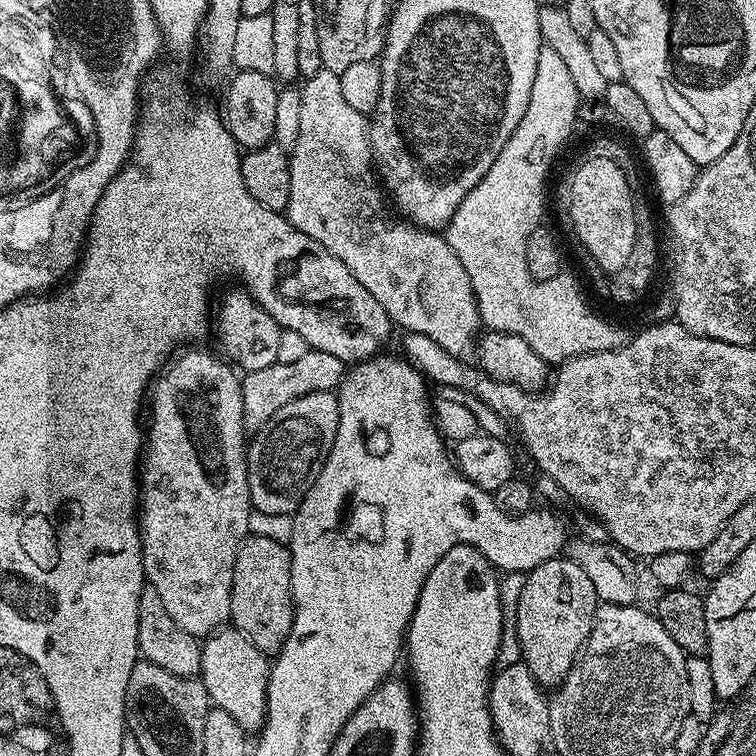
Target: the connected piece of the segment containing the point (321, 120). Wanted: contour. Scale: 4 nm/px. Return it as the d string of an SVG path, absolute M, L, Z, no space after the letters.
M321 70L307 77L303 83L300 88L302 119L298 142L290 149L290 202L286 213L289 222L302 230L302 234L326 246L330 254L342 258L342 262L346 262L346 270L350 270L350 274L354 274L354 278L358 278L358 282L374 294L378 306L386 310L388 319L397 329L402 328L405 333L424 334L452 356L471 357L477 337L482 332L482 321L466 266L462 266L458 254L454 254L439 231L417 228L407 219L397 218L384 209L386 196L378 183L372 159L369 121L365 113L354 110L354 106L342 98L339 75Z

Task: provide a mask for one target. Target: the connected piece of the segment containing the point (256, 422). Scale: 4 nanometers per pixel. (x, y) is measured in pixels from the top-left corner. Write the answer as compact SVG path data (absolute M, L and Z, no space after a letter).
M309 350L309 352L302 354L302 358L298 358L295 362L276 362L270 366L265 366L262 370L254 370L247 373L240 381L240 389L242 390L242 418L244 419L245 429L249 433L255 434L263 424L270 422L270 418L274 414L278 414L278 410L282 410L282 406L286 406L286 402L294 402L294 398L305 396L311 392L330 392L339 389L341 382L344 381L345 371L345 361L339 360L334 354Z

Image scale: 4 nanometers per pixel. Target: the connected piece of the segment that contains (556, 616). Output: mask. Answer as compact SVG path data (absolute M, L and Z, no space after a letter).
M567 558L548 560L527 573L525 586L517 610L517 634L521 642L522 662L534 674L534 678L545 689L552 690L561 684L566 674L576 661L580 647L592 629L592 616L596 612L598 601L594 586L590 586L590 578L586 578L586 570Z

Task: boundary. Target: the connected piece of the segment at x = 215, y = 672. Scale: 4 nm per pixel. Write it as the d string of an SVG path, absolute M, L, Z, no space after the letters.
M225 626L213 632L211 636L203 641L200 649L199 679L203 680L206 686L209 701L215 707L226 710L226 714L230 714L230 718L234 718L234 722L238 722L238 726L242 726L242 730L246 733L259 733L264 726L269 671L269 657L265 653L260 652L258 646L254 646L254 642L250 642L250 638L242 635L237 628Z

